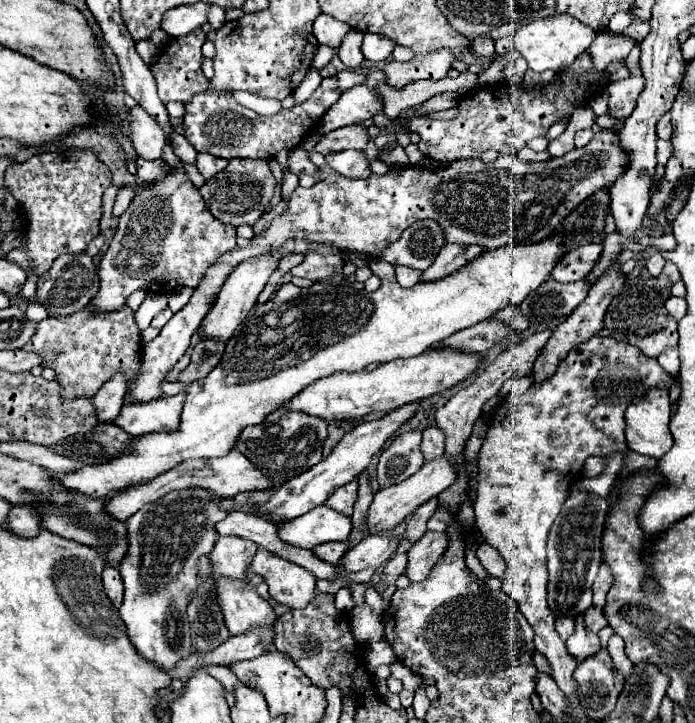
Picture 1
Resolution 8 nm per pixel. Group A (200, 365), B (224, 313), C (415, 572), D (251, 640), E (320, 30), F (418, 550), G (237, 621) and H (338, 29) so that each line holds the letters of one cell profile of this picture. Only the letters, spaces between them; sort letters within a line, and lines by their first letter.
A
B
C F
D
E H
G

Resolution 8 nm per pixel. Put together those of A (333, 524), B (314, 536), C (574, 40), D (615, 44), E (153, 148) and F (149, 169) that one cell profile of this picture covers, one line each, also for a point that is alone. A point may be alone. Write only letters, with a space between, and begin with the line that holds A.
A B
C
D
E
F

